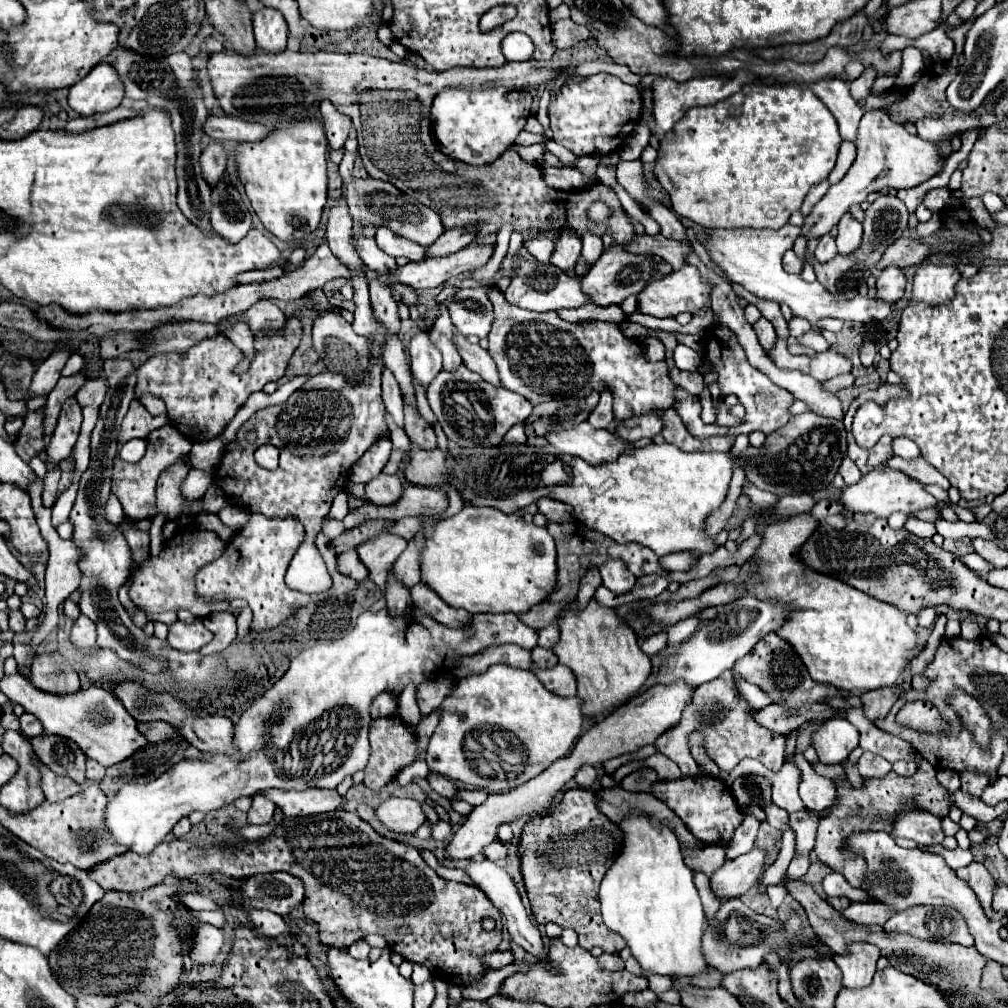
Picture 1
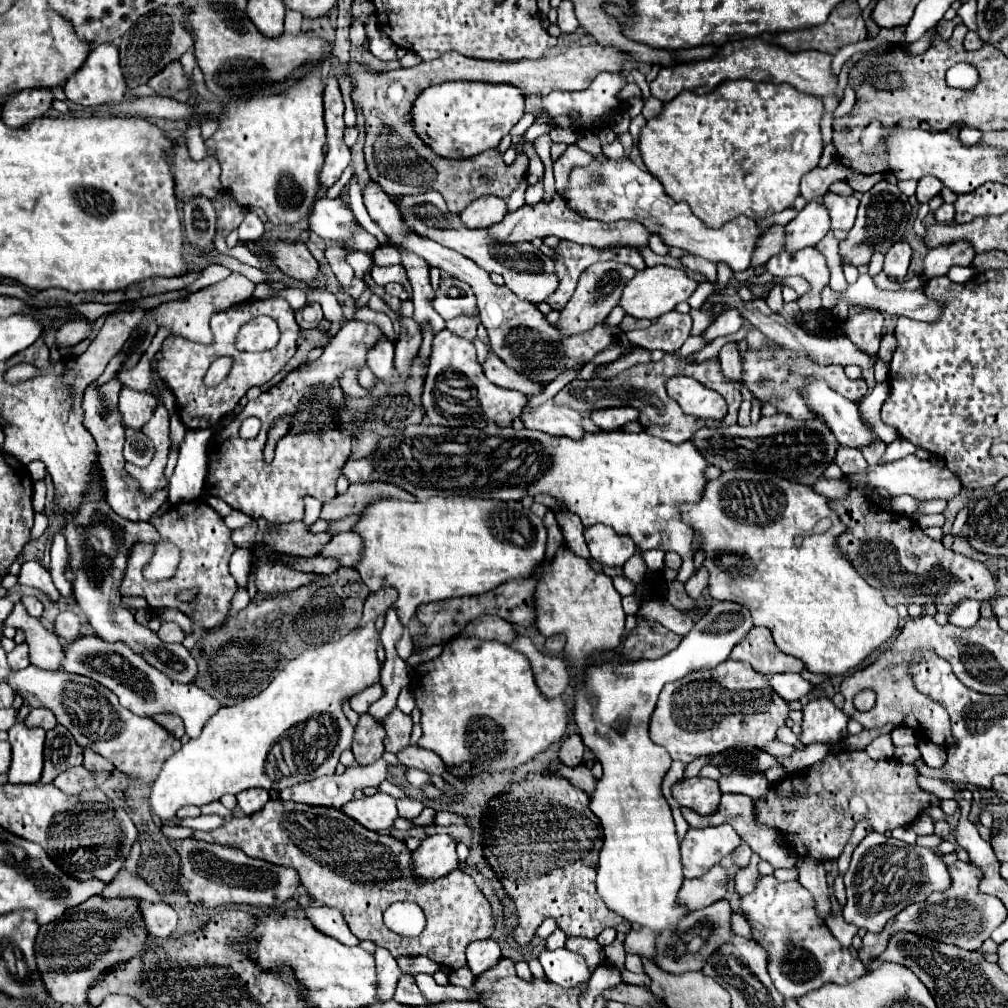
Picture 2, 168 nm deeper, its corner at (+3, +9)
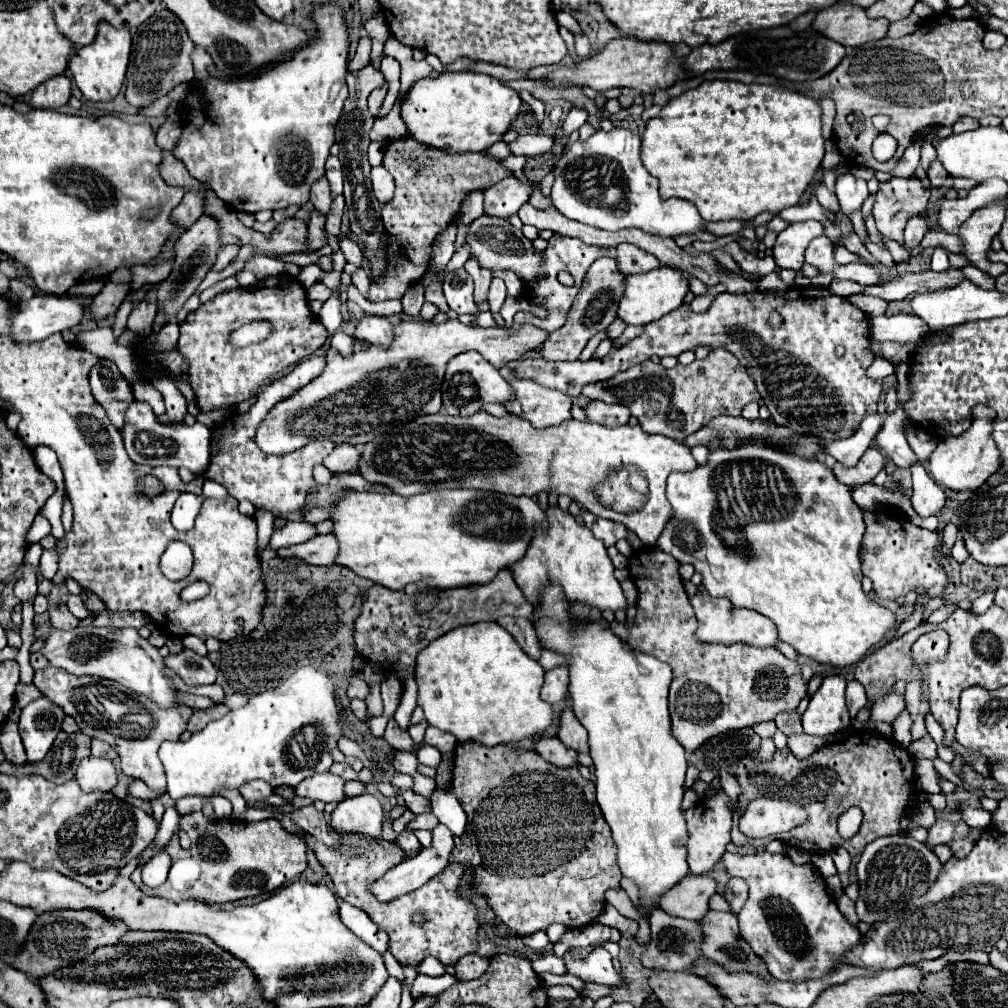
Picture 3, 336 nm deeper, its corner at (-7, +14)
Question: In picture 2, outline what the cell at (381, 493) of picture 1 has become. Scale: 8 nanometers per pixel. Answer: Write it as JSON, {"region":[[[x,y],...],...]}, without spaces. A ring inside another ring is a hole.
{"region":[[[358,459],[358,461],[346,461],[342,467],[342,473],[348,477],[350,483],[368,483],[376,479],[374,467],[370,459]]]}

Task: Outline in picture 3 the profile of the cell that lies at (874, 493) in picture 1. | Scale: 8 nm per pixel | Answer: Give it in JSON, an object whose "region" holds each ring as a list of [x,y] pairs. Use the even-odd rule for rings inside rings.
{"region":[[[976,404],[972,408],[972,426],[962,432],[960,436],[948,436],[944,440],[938,442],[936,450],[932,452],[930,460],[928,460],[928,468],[932,478],[954,490],[976,490],[980,488],[992,474],[996,474],[1002,468],[1002,458],[1000,452],[996,448],[996,442],[992,440],[992,420],[994,420],[996,412],[984,404]]]}

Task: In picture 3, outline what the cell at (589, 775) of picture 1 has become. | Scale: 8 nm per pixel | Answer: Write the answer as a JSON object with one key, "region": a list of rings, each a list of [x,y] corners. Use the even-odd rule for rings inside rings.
{"region":[[[564,708],[560,714],[560,730],[558,738],[572,750],[588,754],[588,734],[586,728],[578,724],[572,708]]]}

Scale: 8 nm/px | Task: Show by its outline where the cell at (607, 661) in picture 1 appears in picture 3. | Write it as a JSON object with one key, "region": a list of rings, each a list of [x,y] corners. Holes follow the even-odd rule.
{"region":[[[548,506],[544,510],[548,518],[548,528],[536,530],[528,552],[518,564],[510,566],[510,572],[516,580],[516,584],[522,588],[524,596],[536,606],[538,592],[548,584],[548,582],[558,582],[570,602],[584,602],[590,606],[596,606],[600,610],[618,610],[626,606],[626,598],[622,594],[620,582],[614,578],[614,566],[606,554],[604,544],[594,538],[594,534],[576,518],[560,506]]]}

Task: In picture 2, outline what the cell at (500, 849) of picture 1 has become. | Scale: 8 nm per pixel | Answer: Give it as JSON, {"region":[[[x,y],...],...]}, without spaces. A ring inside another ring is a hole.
{"region":[[[452,825],[452,827],[426,827],[428,833],[452,833],[458,837],[458,841],[470,846],[473,840],[473,833],[468,826]]]}

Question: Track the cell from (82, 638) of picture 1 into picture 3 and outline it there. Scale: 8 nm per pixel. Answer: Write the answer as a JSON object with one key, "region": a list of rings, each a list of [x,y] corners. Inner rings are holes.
{"region":[[[60,604],[60,606],[54,606],[48,610],[50,614],[50,624],[58,630],[72,630],[78,626],[78,618],[70,614],[70,610],[66,608],[66,604]]]}

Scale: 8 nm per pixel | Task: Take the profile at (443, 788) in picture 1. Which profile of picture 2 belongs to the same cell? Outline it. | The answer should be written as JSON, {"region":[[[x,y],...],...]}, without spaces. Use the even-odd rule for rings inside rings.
{"region":[[[410,745],[410,749],[398,753],[398,759],[402,765],[422,769],[428,775],[442,775],[446,771],[446,765],[442,765],[442,759],[436,753],[430,753],[430,751],[420,749],[420,747]]]}

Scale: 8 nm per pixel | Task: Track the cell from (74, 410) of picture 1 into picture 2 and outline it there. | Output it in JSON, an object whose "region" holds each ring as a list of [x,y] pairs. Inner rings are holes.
{"region":[[[44,479],[34,481],[34,511],[44,509],[44,499],[46,499],[46,483]]]}

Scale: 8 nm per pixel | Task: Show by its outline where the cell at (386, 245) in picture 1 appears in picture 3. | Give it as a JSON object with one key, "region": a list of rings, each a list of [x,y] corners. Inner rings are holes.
{"region":[[[384,166],[372,168],[372,190],[382,204],[386,204],[394,196],[394,180]]]}

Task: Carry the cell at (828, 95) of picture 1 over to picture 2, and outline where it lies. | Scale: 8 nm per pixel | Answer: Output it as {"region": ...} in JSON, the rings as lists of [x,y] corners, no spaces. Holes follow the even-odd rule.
{"region":[[[744,39],[726,43],[720,53],[706,61],[680,63],[674,67],[664,67],[658,71],[658,77],[650,83],[650,93],[662,103],[672,101],[682,91],[710,93],[726,79],[750,79],[750,81],[768,81],[768,83],[790,83],[802,93],[816,97],[834,95],[838,89],[838,77],[832,73],[832,55],[822,51],[800,51],[788,53],[776,45],[762,43],[760,39]]]}

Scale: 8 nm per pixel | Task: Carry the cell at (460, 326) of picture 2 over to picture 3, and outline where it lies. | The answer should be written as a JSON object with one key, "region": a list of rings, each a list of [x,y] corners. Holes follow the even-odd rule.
{"region":[[[470,258],[466,264],[464,264],[466,272],[474,278],[474,300],[480,304],[480,302],[486,302],[486,294],[488,294],[488,286],[490,286],[490,280],[492,280],[492,272],[482,268],[478,264],[478,260]]]}

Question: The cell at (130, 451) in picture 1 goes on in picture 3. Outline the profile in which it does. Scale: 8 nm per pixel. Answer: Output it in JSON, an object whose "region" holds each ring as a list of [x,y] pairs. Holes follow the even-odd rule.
{"region":[[[132,402],[124,416],[122,428],[124,448],[132,462],[148,464],[148,466],[184,466],[194,474],[202,474],[204,466],[210,460],[210,428],[204,424],[170,424],[160,420],[146,402]]]}

